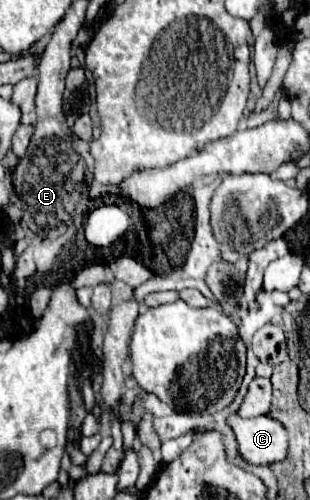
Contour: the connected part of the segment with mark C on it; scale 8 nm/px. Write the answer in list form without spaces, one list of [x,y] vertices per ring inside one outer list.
[[[231,415],[227,423],[235,431],[239,453],[249,463],[271,465],[287,457],[289,431],[285,431],[285,425],[277,423],[273,417],[259,415],[243,419],[239,415]]]

